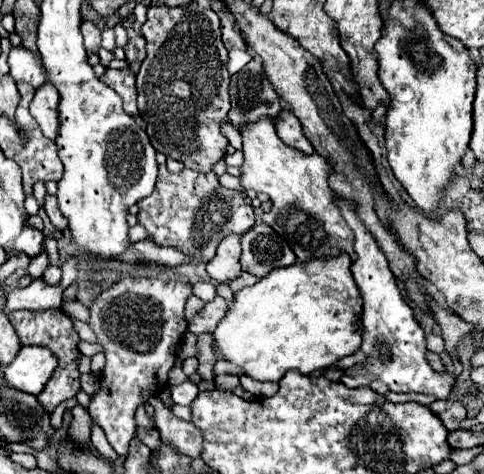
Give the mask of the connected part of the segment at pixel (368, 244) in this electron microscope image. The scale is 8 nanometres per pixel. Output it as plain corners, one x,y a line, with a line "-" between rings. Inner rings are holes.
335,195
335,205
339,207
347,225
355,233
353,249
355,249
357,259
351,265
351,273
353,273
355,283
359,285
361,295
363,295
363,317
361,317
363,343
361,343
361,351
367,353
367,361
363,363
363,367
347,369
347,375
375,373
395,393
415,391
415,393
435,395
437,399
447,399
457,379
449,373
437,373
429,367
429,363
425,359
427,343
425,343
423,329
413,319
411,307
403,301
403,297
395,285
395,277
389,269
389,261
387,261
385,253
381,251
381,247
377,245
377,241
369,233
369,229
363,225
363,221
357,217
353,201

